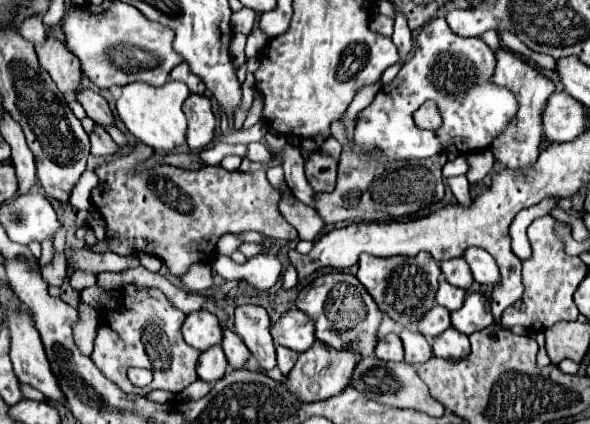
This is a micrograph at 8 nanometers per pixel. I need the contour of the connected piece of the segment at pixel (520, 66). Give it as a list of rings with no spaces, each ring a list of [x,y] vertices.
[[[502,48],[496,54],[496,58],[498,58],[498,64],[496,64],[494,82],[510,88],[518,96],[520,110],[516,112],[510,128],[506,128],[506,132],[502,132],[502,136],[498,136],[498,140],[494,140],[490,150],[494,152],[496,160],[502,162],[506,168],[510,168],[514,172],[516,170],[526,170],[538,158],[536,150],[538,150],[538,144],[542,142],[542,112],[544,112],[546,102],[548,102],[548,98],[550,98],[550,94],[554,92],[556,86],[550,78],[540,74],[532,64],[528,64],[524,58],[516,56],[508,48]]]

